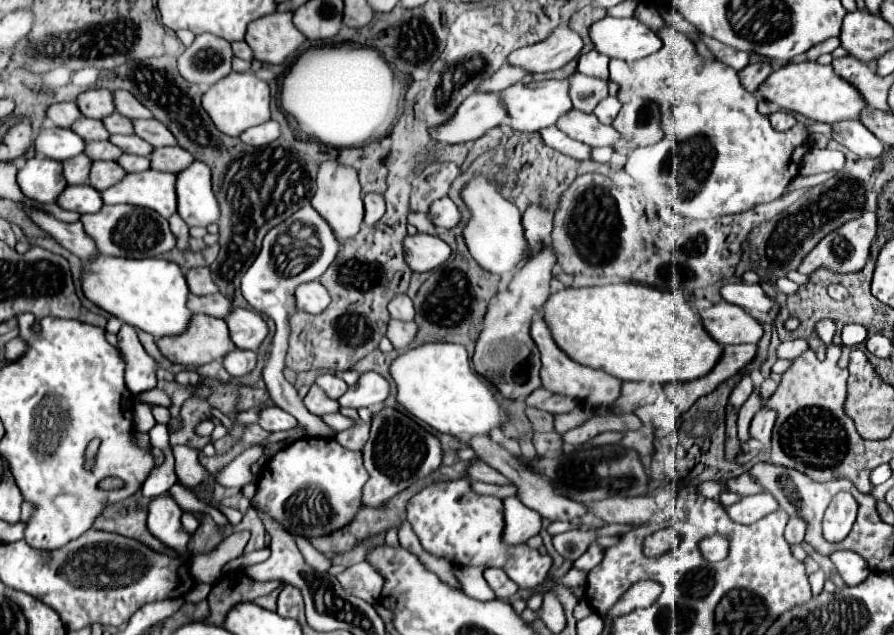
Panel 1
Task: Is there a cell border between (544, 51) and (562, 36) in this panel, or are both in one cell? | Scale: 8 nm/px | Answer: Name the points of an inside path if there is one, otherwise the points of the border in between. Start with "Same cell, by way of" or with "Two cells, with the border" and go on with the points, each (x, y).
Same cell, by way of (557, 49)

